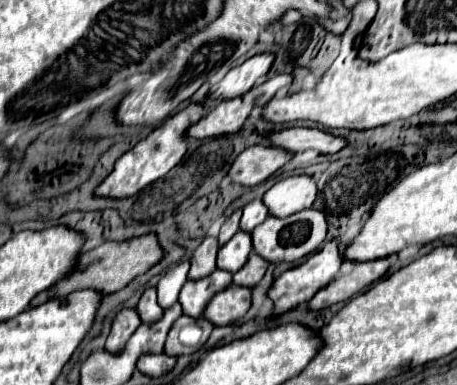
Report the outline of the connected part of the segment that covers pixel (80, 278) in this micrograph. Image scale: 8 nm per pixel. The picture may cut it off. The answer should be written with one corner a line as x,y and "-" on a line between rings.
145,233
145,235
139,235
139,237
125,239
125,241
105,241
97,249
83,253
81,261
77,263
77,269
69,277
61,279
53,287
39,293
31,301
31,305
45,303
45,301
49,301
53,297
65,297
65,295
73,293
73,291
87,289
87,287
97,289
101,293
115,293
115,291
123,289
125,285
129,285
137,275
147,273
153,265
157,265
163,259
163,255
165,255
165,251
163,251
163,247
161,247
161,243
157,239
157,233

